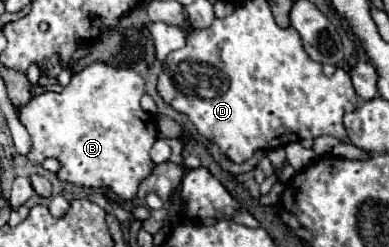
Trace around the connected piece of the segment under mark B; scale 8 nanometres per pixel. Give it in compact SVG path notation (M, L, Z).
M93 63L81 69L71 77L71 83L61 93L47 91L33 97L25 107L21 107L19 121L31 135L31 151L27 153L27 159L33 165L39 165L43 163L43 159L55 157L61 163L61 169L57 173L59 181L73 183L77 187L111 189L121 201L133 201L139 183L147 179L155 167L149 157L149 149L157 139L157 123L139 105L143 93L143 77L133 69L115 69L103 63Z

